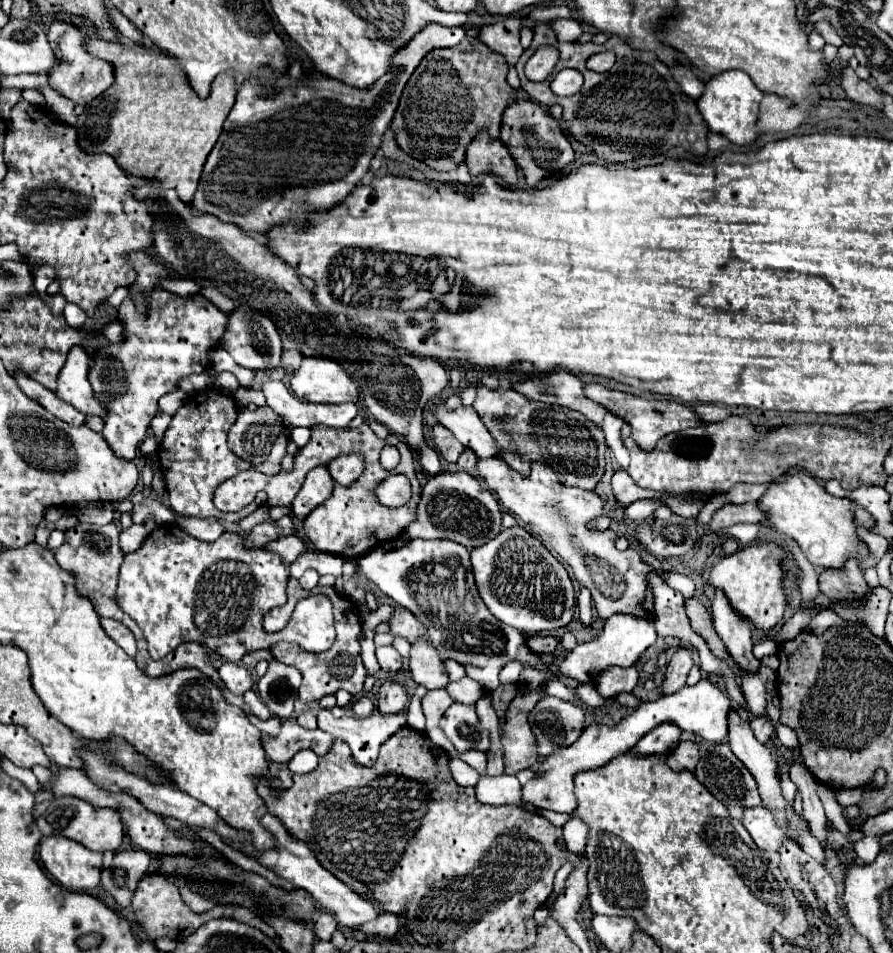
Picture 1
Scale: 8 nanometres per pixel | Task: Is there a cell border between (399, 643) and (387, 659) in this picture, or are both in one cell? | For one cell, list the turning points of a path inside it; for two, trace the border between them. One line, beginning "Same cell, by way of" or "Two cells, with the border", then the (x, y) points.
Two cells, with the border (392, 645), (398, 651), (398, 654), (400, 654), (400, 656), (402, 657), (401, 670)

